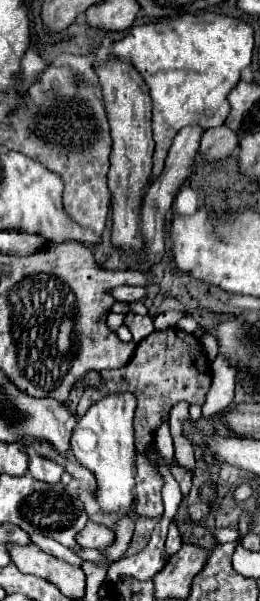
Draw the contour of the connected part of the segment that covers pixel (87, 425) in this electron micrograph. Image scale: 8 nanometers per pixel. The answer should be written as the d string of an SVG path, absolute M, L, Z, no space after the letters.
M108 394L102 400L94 402L88 412L78 418L78 424L72 432L72 454L76 460L94 472L98 480L96 500L104 512L116 512L120 506L130 508L132 488L134 488L134 394Z

